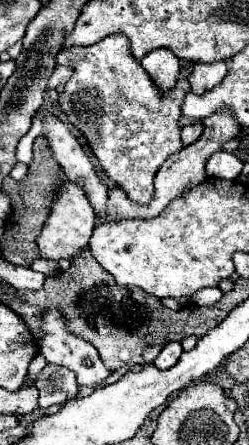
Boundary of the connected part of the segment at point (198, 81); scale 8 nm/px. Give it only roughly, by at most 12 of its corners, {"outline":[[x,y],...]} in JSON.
{"outline":[[195,63],[189,73],[193,93],[211,91],[227,75],[227,65]]}

